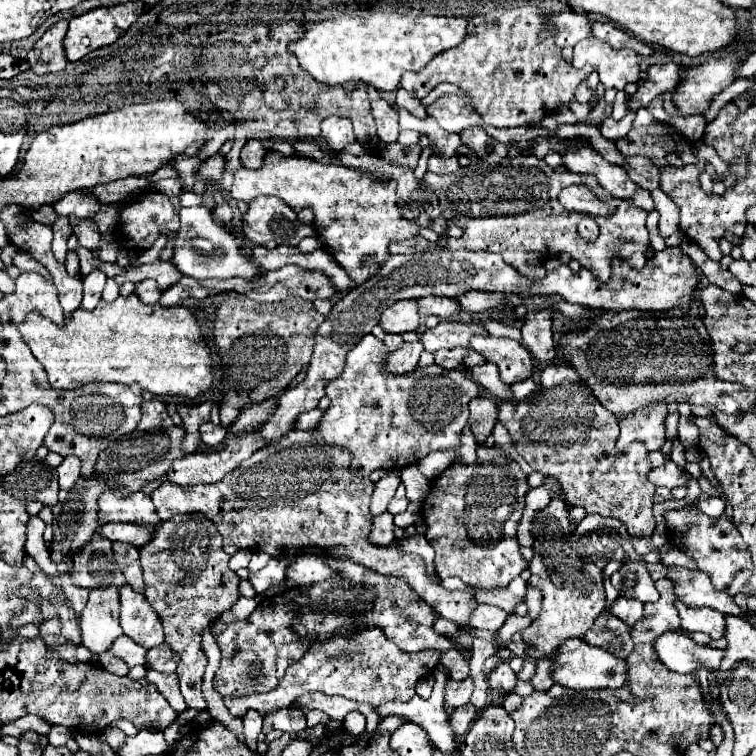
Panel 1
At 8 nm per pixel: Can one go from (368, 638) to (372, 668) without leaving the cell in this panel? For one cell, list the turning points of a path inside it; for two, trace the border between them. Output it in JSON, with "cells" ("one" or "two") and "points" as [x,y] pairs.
{"cells":"one","points":[[372,653]]}

